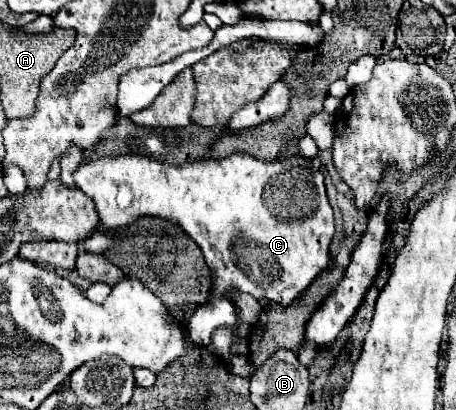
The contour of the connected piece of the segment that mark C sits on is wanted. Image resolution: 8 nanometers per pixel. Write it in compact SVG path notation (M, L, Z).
M128 154L128 156L112 156L112 158L102 158L102 160L96 160L96 162L88 162L88 164L82 164L76 168L74 172L74 180L76 180L76 186L92 198L94 206L96 206L96 212L100 216L100 222L106 226L106 228L120 228L120 226L130 226L134 224L138 218L144 218L144 216L156 216L156 218L162 218L162 220L168 220L170 224L174 226L180 226L186 234L190 234L190 238L200 246L200 250L204 252L204 258L206 258L206 264L210 266L212 270L212 282L214 282L214 294L216 296L226 296L228 292L236 290L240 294L250 294L258 300L266 298L268 302L278 302L282 306L290 304L302 290L306 290L312 280L328 268L328 262L330 262L330 242L332 242L332 236L334 236L334 212L332 212L332 206L328 204L328 198L326 198L326 188L324 188L324 176L322 172L316 168L316 164L312 160L304 160L304 158L290 158L290 160L276 160L276 162L266 162L266 160L256 160L254 156L244 156L244 154L232 154L232 156L226 156L226 158L211 158L204 156L194 162L186 162L186 166L178 166L178 168L184 168L184 170L168 170L170 166L158 162L158 160L152 160L152 158L146 158L146 156L138 156L138 154Z

